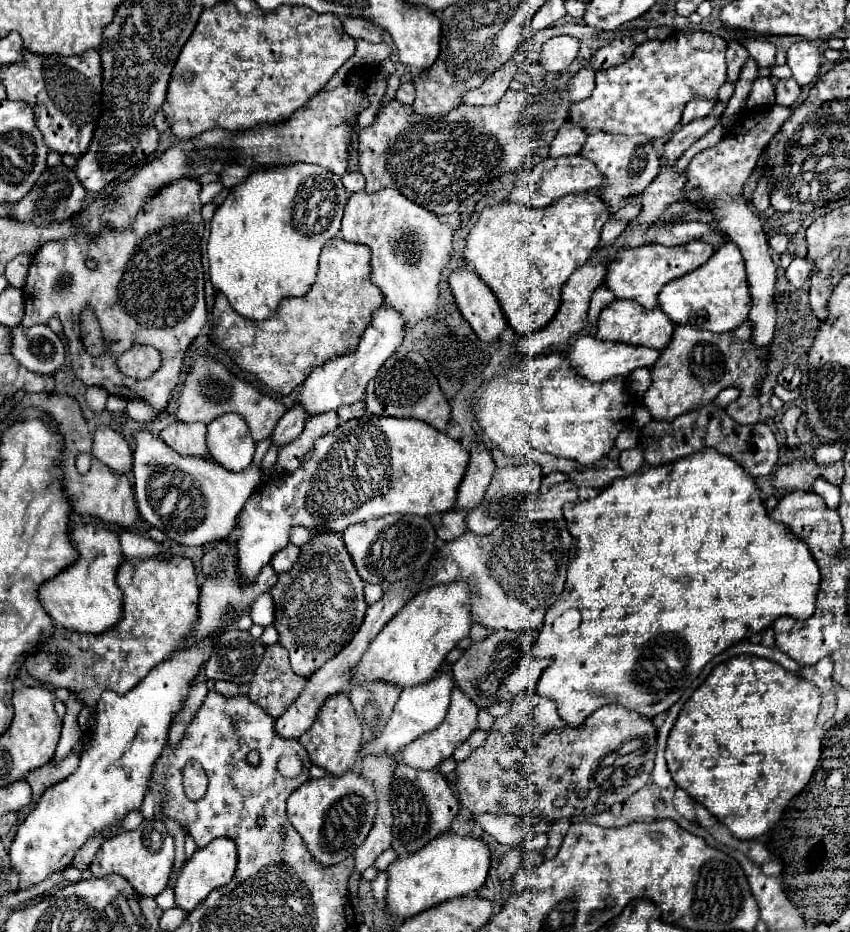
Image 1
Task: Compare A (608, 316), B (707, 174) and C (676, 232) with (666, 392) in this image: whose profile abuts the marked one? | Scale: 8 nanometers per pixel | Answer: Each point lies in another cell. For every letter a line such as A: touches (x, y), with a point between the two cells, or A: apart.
A: touches (671, 339)
B: touches (750, 337)
C: apart

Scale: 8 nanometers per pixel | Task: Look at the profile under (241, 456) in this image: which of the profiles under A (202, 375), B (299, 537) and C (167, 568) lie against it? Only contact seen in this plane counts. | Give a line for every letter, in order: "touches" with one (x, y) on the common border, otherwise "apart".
A: touches (241, 417)
B: apart
C: apart

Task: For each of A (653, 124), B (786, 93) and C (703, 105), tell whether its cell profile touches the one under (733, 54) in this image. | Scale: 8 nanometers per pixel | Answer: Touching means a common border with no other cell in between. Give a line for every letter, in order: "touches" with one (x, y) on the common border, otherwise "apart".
A: touches (725, 62)
B: apart
C: apart

